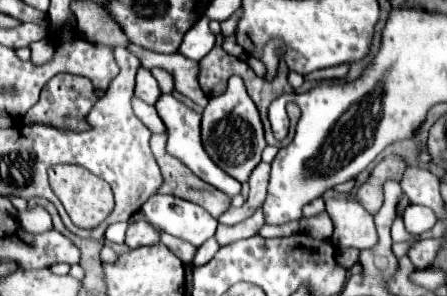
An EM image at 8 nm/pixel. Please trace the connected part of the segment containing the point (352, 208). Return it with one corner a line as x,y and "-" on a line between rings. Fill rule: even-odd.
337,194
329,200
325,200
327,212
333,220
335,232
331,236
331,242
337,248
373,248
379,242
373,216
347,194

